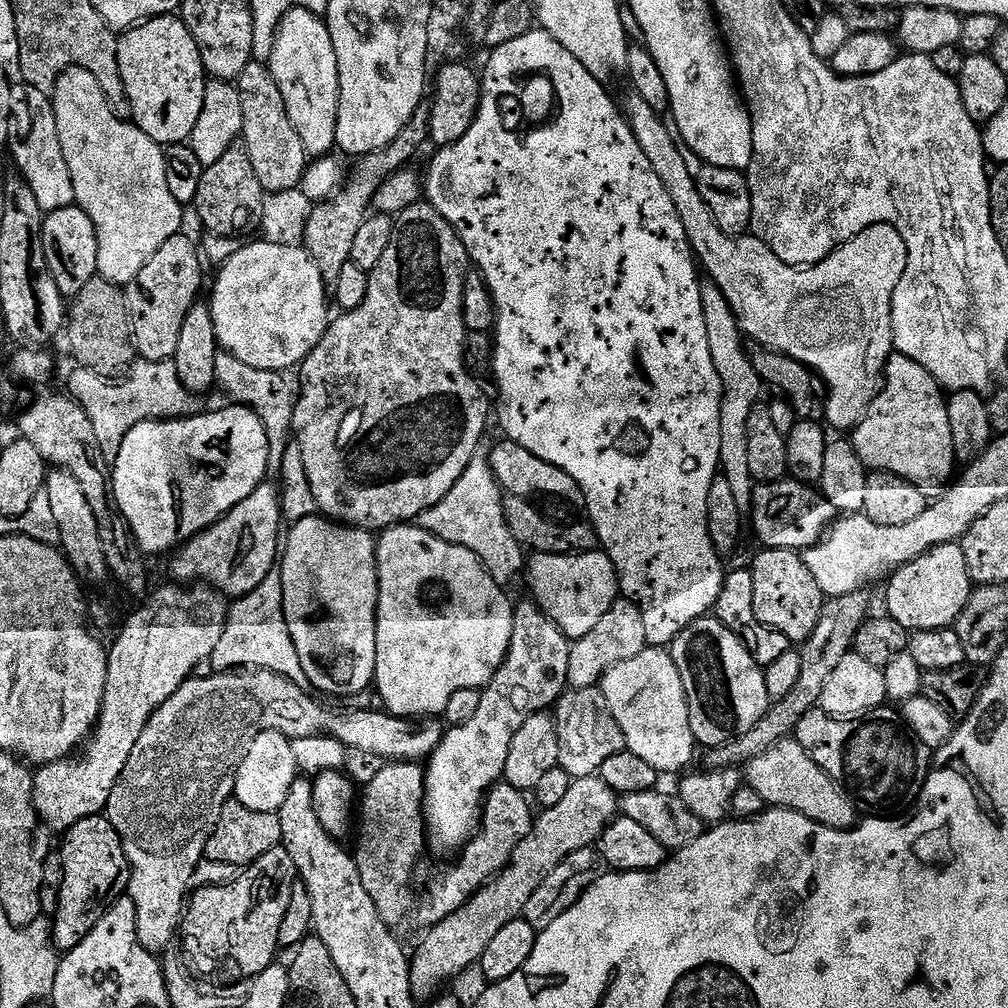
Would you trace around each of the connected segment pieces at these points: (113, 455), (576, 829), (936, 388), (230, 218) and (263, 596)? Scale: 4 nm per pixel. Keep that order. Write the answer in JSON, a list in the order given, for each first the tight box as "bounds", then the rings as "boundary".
[{"bounds":[68,359,186,464],"boundary":[[[137,359],[128,375],[120,381],[109,381],[92,370],[75,367],[68,382],[69,395],[86,410],[94,425],[94,434],[102,449],[103,457],[113,464],[117,460],[125,436],[136,425],[150,420],[182,419],[182,404],[186,388],[176,386],[177,364],[171,360],[150,362]]]},{"bounds":[410,775,618,1001],"boundary":[[[599,775],[573,779],[562,802],[543,809],[535,817],[530,834],[518,842],[518,850],[514,850],[508,865],[479,888],[458,911],[429,927],[433,928],[425,934],[416,953],[413,951],[410,956],[412,995],[417,1001],[435,997],[441,991],[443,980],[452,980],[467,968],[475,969],[487,944],[502,931],[502,926],[523,917],[526,902],[530,902],[534,890],[542,886],[545,878],[570,854],[593,847],[617,816],[618,793],[610,790]]]},{"bounds":[850,354,958,490],"boundary":[[[893,354],[888,357],[888,365],[884,367],[882,387],[872,399],[868,413],[861,418],[851,433],[850,443],[865,468],[872,472],[889,472],[925,490],[943,489],[953,479],[958,468],[954,454],[954,440],[950,438],[948,401],[945,393],[939,382],[908,356]]]},{"bounds":[194,146,265,238],"boundary":[[[237,146],[226,150],[226,154],[222,154],[214,166],[205,168],[202,183],[198,185],[194,211],[204,223],[205,233],[240,238],[243,232],[256,232],[260,228],[265,195],[263,186],[254,174],[250,154],[246,154],[243,146]]]},{"bounds":[210,567,305,684],"boundary":[[[279,567],[272,568],[270,574],[266,574],[262,586],[239,597],[229,607],[226,630],[222,630],[222,639],[214,650],[210,664],[218,672],[265,668],[274,674],[290,678],[290,682],[295,684],[305,683],[298,652],[294,650],[290,630],[284,621],[284,591]]]}]

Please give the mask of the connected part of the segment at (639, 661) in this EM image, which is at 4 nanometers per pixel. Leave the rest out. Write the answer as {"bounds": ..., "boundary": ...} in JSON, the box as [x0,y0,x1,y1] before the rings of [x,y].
{"bounds":[598,647,698,774],"boundary":[[[667,647],[644,648],[642,654],[634,654],[634,658],[626,662],[618,662],[600,680],[598,685],[601,694],[606,698],[606,706],[618,722],[624,735],[624,747],[629,752],[638,754],[638,758],[650,762],[658,774],[664,772],[683,773],[692,755],[698,751],[694,734],[690,730],[690,706],[686,702],[686,686],[682,686],[682,677],[678,674],[678,666],[674,666],[674,658]]]}

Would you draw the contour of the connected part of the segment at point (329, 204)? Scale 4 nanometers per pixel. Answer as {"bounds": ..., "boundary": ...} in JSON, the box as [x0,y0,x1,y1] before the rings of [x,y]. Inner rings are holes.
{"bounds":[303,106,430,286],"boundary":[[[421,106],[419,110],[402,126],[402,134],[394,138],[382,150],[374,150],[370,154],[359,157],[355,161],[356,169],[351,169],[350,179],[341,187],[335,196],[329,196],[327,200],[317,203],[312,209],[309,221],[306,222],[306,230],[303,247],[312,256],[312,260],[318,266],[325,285],[334,286],[338,282],[338,273],[342,266],[350,262],[350,250],[354,246],[354,237],[362,227],[362,222],[370,215],[370,205],[374,194],[378,194],[378,186],[388,176],[399,172],[401,168],[411,165],[416,151],[430,140],[430,111]]]}

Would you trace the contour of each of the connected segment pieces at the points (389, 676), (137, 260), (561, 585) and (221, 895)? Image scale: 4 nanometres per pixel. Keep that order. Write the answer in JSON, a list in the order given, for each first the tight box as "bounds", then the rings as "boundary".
[{"bounds":[374,523,514,718],"boundary":[[[411,523],[398,524],[394,528],[385,528],[379,533],[376,541],[376,569],[378,570],[378,602],[376,603],[376,679],[374,692],[380,695],[383,711],[391,716],[401,718],[439,717],[446,710],[450,698],[458,694],[458,690],[471,688],[485,689],[494,678],[494,674],[502,666],[506,654],[510,650],[510,638],[514,634],[513,601],[508,601],[505,589],[484,569],[483,562],[473,552],[462,546],[454,546],[426,530]]]},{"bounds":[51,68,186,286],"boundary":[[[67,68],[56,80],[56,88],[52,92],[51,98],[54,106],[54,118],[58,122],[58,142],[62,142],[62,158],[66,158],[66,166],[70,166],[70,178],[74,182],[75,207],[80,208],[86,214],[90,214],[90,222],[94,222],[94,234],[98,238],[97,273],[111,284],[127,286],[131,280],[138,278],[138,270],[142,270],[142,266],[146,266],[146,262],[150,262],[150,258],[154,258],[154,254],[158,254],[158,250],[162,250],[163,244],[170,242],[170,238],[181,235],[183,229],[180,227],[184,224],[186,208],[185,205],[178,202],[178,198],[174,198],[174,194],[170,194],[170,185],[166,183],[164,148],[155,144],[134,122],[129,122],[123,115],[117,114],[112,109],[112,103],[109,102],[108,96],[102,90],[98,78],[94,78],[94,74],[90,70]]]},{"bounds":[526,551,618,641],"boundary":[[[603,551],[581,552],[574,556],[555,556],[545,552],[529,555],[526,577],[531,599],[562,630],[569,641],[586,638],[606,610],[618,599],[618,581],[610,558]]]},{"bounds":[178,846,297,984],"boundary":[[[281,846],[266,850],[262,858],[249,864],[229,883],[195,889],[187,901],[178,933],[179,943],[184,943],[182,951],[191,971],[201,981],[209,980],[212,984],[240,984],[243,980],[251,981],[265,972],[277,959],[276,952],[280,948],[278,930],[282,926],[282,918],[286,918],[286,906],[290,906],[290,890],[297,878],[294,862],[288,851]]]}]

